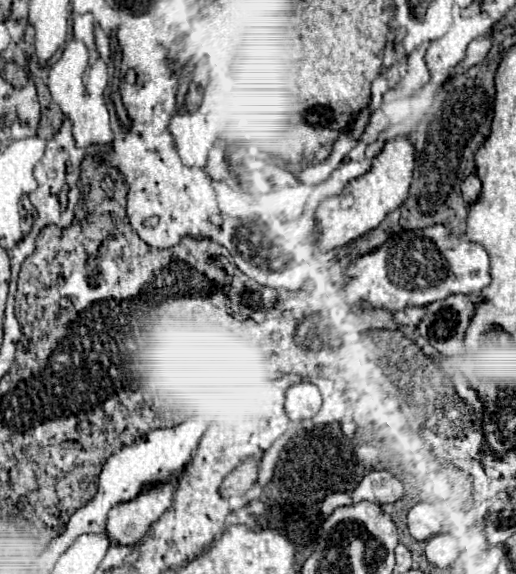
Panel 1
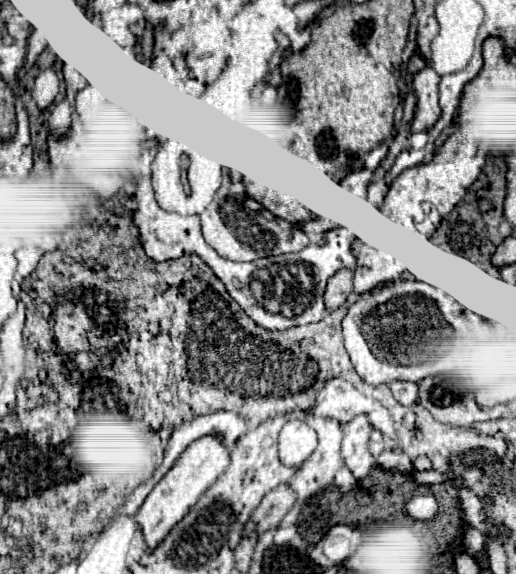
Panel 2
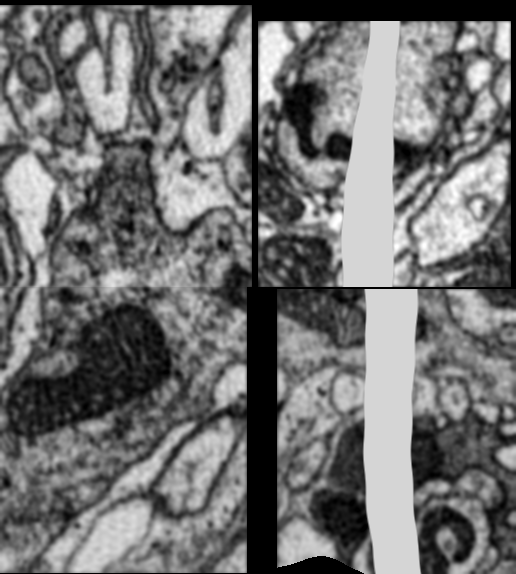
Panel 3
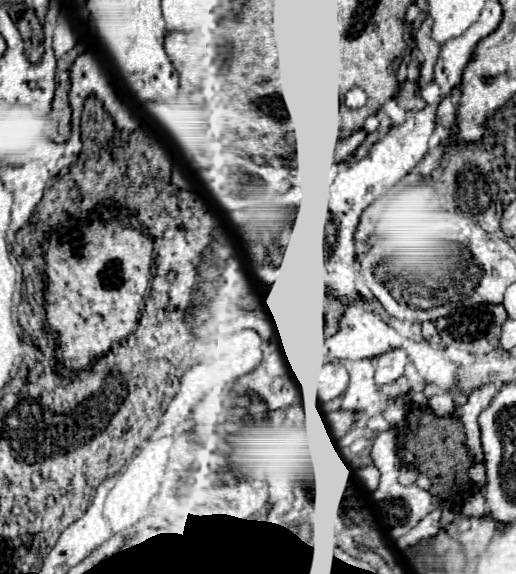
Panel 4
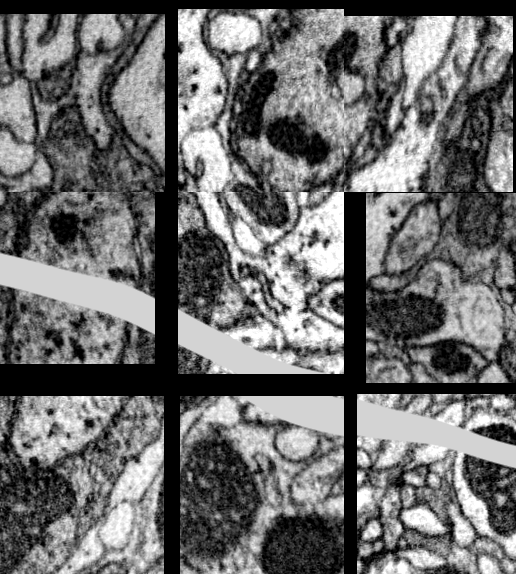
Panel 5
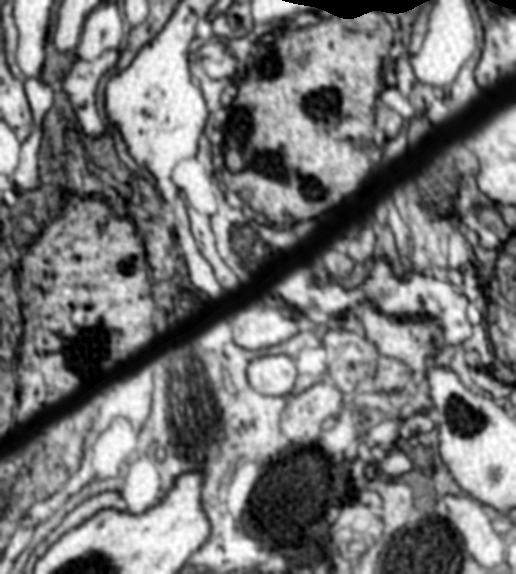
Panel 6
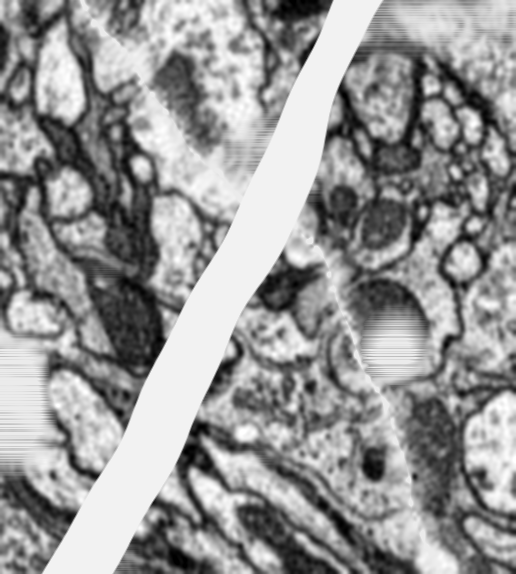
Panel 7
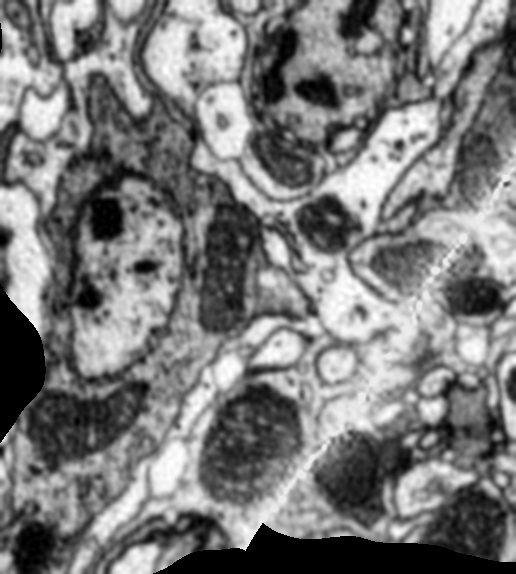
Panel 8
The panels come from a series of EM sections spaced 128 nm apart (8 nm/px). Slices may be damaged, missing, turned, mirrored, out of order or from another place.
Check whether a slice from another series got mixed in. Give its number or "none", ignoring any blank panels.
7

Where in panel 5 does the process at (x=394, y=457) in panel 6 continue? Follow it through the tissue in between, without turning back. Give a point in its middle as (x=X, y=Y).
(x=417, y=517)

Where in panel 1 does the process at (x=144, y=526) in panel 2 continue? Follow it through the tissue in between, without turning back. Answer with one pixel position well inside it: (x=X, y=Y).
(x=126, y=524)

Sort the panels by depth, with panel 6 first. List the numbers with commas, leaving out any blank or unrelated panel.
6, 5, 8, 4, 2, 3, 1

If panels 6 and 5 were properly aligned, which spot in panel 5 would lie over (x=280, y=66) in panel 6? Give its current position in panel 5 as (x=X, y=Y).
(x=297, y=27)

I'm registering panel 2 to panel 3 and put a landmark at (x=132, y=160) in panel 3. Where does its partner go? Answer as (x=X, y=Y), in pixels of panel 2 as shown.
(x=106, y=214)

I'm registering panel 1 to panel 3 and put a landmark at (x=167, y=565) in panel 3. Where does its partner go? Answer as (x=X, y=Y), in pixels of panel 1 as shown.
(x=127, y=571)

